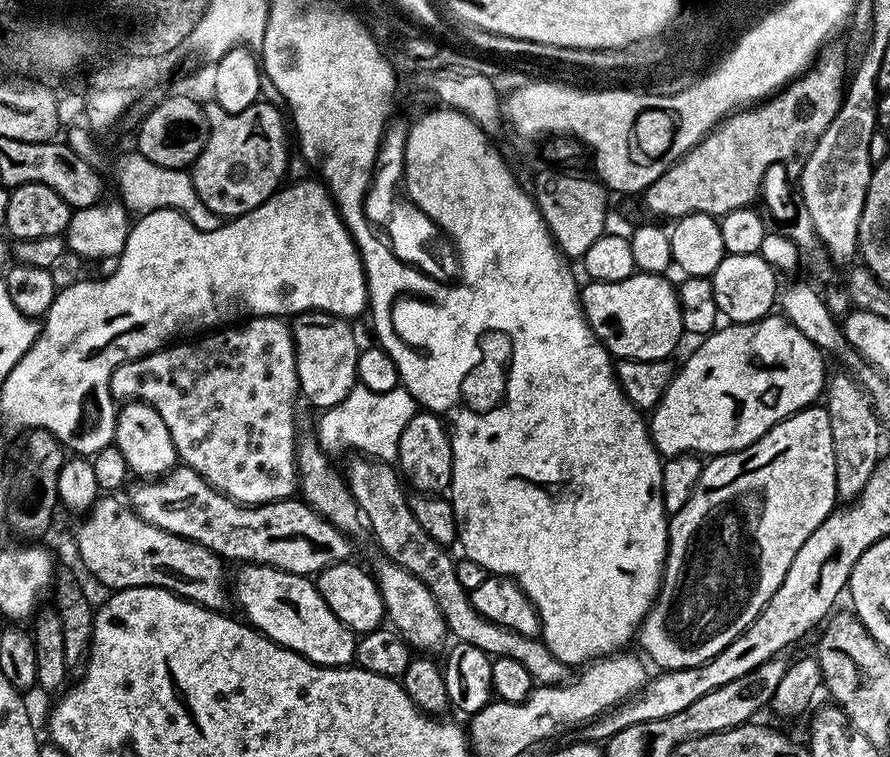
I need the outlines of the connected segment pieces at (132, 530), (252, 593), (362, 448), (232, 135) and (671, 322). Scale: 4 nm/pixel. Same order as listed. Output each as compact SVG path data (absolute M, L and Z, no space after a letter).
M112 494L101 495L94 507L89 508L80 529L74 532L76 548L80 551L80 562L108 590L122 588L164 588L175 596L200 604L203 608L223 609L224 603L230 600L230 580L224 577L225 561L209 548L203 548L184 536L176 536L173 532L162 530L150 522L146 522L127 503L124 504Z
M245 563L234 576L234 600L240 603L240 608L245 612L247 623L257 632L267 636L275 644L281 644L283 648L291 652L299 652L310 662L322 664L326 668L342 668L351 665L356 658L357 633L347 626L326 606L322 594L317 590L315 583L307 576L290 574L268 564Z
M357 386L350 390L350 394L346 394L346 398L342 398L342 402L338 402L338 406L323 409L319 413L320 425L314 436L320 447L329 454L351 450L356 454L392 462L398 457L402 430L406 430L406 422L410 422L417 411L416 399L406 391L375 392Z
M257 102L241 112L231 112L232 120L228 120L228 112L221 108L207 109L208 124L216 124L220 132L208 136L190 175L198 198L221 218L235 218L262 206L262 202L269 200L285 183L284 171L288 168L288 140L284 137L286 116L274 105L264 103Z
M637 271L630 278L626 278L622 282L593 280L585 283L586 286L583 285L583 287L580 288L580 306L584 309L584 316L588 320L588 325L591 326L594 330L594 334L603 342L605 348L608 349L613 357L621 360L667 360L673 355L671 352L679 346L680 336L683 337L685 335L685 330L682 326L682 310L680 309L680 303L676 297L677 285L675 283L671 284L671 282L667 280L668 278L669 277L664 274Z

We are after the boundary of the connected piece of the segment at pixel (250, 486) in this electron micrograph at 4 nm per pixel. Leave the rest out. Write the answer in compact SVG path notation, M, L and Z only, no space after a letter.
M253 316L237 323L235 326L224 326L211 334L189 339L187 342L173 342L157 352L146 354L134 362L119 364L112 375L112 395L117 401L127 402L141 400L143 404L154 406L174 438L177 457L187 467L192 468L210 486L218 489L223 496L228 496L240 504L269 504L275 500L286 500L295 497L298 492L298 439L296 440L296 400L300 396L300 383L296 369L296 343L287 319L279 316Z

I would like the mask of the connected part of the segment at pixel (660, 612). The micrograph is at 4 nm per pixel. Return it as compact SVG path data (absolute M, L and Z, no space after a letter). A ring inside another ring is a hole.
M827 407L801 408L788 419L775 424L766 435L758 438L758 442L745 448L739 448L737 452L724 452L720 456L711 457L705 463L702 474L698 478L698 486L694 486L694 494L690 494L690 502L686 502L686 506L682 506L682 510L671 513L668 521L668 559L660 581L660 591L657 592L656 600L652 603L652 608L648 611L648 616L641 624L638 633L638 644L640 640L645 654L657 664L657 669L677 672L683 668L697 668L698 665L714 658L722 650L726 650L726 646L730 646L730 642L734 642L734 638L742 635L756 621L758 614L770 602L774 590L778 590L778 586L782 586L782 578L786 578L786 570L790 570L790 562L794 562L794 554L798 554L798 546L802 546L802 542L806 542L806 538L810 538L810 534L814 534L814 530L818 530L818 526L834 511L837 504L834 437L831 433L831 418L828 416ZM744 488L764 488L764 496L768 496L768 500L764 500L764 520L760 520L760 552L764 552L764 556L760 556L760 588L756 588L756 592L752 592L752 596L740 596L740 580L720 580L720 572L704 572L704 568L720 568L720 564L700 564L700 560L692 560L692 552L688 552L688 560L680 560L680 544L692 544L692 540L696 540L696 528L700 528L700 520L704 520L704 512L708 512L708 508L712 508L712 504L720 504L720 500L728 500L728 496L732 496L732 492L744 492Z

